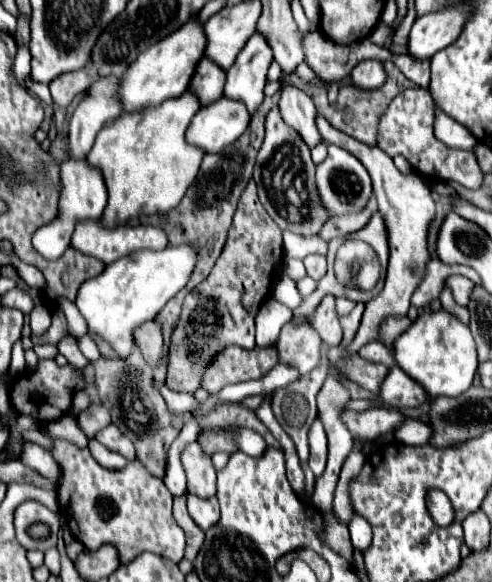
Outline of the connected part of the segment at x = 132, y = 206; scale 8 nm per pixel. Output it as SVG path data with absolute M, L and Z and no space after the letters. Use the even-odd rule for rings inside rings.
M185 92L183 96L169 98L159 106L147 106L137 112L121 114L115 122L111 122L99 130L87 160L93 166L99 166L103 170L105 184L109 190L109 204L107 204L107 210L103 212L105 226L127 224L129 218L139 218L143 214L163 214L163 212L173 210L181 202L187 188L195 182L201 160L205 156L203 148L191 146L185 140L187 126L199 108L201 108L199 98L193 92Z

